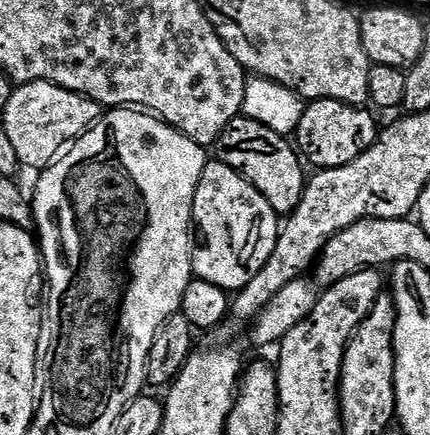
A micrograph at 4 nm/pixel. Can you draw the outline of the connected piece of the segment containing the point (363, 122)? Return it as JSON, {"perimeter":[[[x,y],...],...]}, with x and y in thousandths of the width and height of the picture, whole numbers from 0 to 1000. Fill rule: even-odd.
{"perimeter":[[[751,228],[712,239],[686,308],[686,329],[707,368],[740,391],[784,389],[821,372],[877,324],[877,287],[860,253],[816,244],[788,230]]]}

